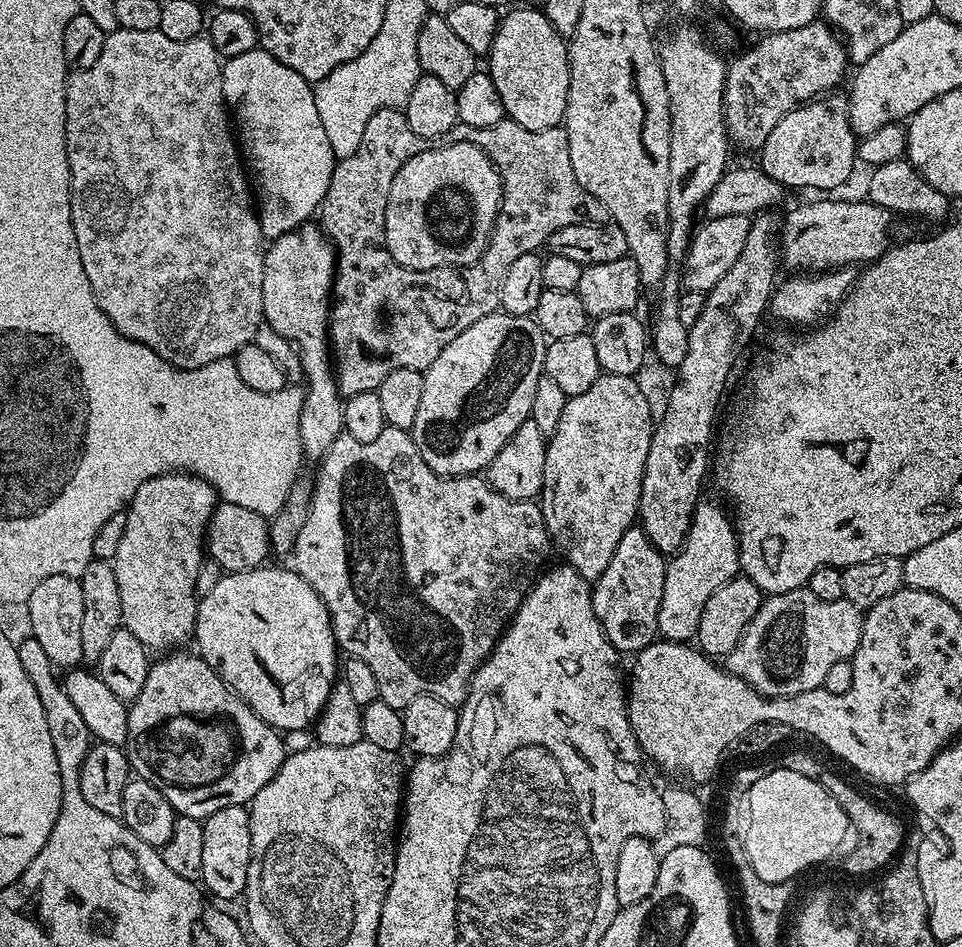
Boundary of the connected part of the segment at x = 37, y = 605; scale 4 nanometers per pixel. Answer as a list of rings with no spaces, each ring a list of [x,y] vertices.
[[[51,576],[38,582],[34,594],[30,594],[26,605],[28,624],[32,627],[31,639],[36,640],[42,650],[46,650],[46,658],[50,658],[53,666],[60,670],[71,670],[83,661],[82,654],[82,586],[74,576]]]

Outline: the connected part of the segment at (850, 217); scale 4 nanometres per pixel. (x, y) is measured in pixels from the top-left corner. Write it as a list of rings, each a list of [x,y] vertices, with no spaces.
[[[820,198],[813,204],[804,204],[796,208],[782,220],[780,230],[780,242],[778,245],[778,256],[788,270],[820,270],[827,266],[829,269],[848,268],[859,260],[871,262],[877,260],[882,253],[888,251],[892,240],[892,220],[894,214],[882,206],[861,200],[828,200],[832,198]]]

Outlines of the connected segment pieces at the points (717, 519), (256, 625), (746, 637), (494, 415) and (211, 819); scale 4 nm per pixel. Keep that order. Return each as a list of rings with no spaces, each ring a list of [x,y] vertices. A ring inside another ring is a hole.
[[[701,499],[692,515],[684,545],[667,561],[666,586],[662,586],[662,606],[658,606],[658,633],[665,640],[691,641],[702,619],[702,606],[706,606],[710,594],[726,586],[741,571],[740,537],[733,517],[725,512],[714,501]]]
[[[261,566],[251,568],[245,572],[227,573],[220,579],[218,586],[214,586],[214,590],[211,594],[199,597],[196,605],[194,644],[200,647],[197,648],[200,657],[204,659],[204,661],[208,663],[240,697],[242,697],[246,702],[246,706],[250,706],[250,710],[254,710],[254,714],[258,714],[258,718],[262,718],[262,722],[266,722],[270,727],[287,734],[287,732],[300,732],[307,724],[308,727],[315,725],[316,719],[320,717],[320,711],[326,706],[326,702],[330,698],[333,687],[338,680],[338,660],[336,664],[338,645],[336,643],[336,635],[332,629],[330,614],[326,610],[322,598],[318,598],[314,586],[310,586],[310,582],[306,582],[306,578],[299,576],[291,567],[268,567],[269,566]]]
[[[805,586],[768,596],[746,626],[738,646],[726,657],[726,667],[765,696],[797,696],[821,687],[834,662],[851,660],[862,638],[861,609],[846,599],[822,602]]]
[[[497,310],[492,315],[474,322],[474,326],[466,326],[466,330],[462,330],[462,334],[458,334],[458,338],[454,338],[454,342],[450,342],[450,346],[446,346],[446,350],[442,350],[442,354],[438,354],[438,358],[434,358],[431,366],[423,371],[422,399],[418,405],[418,415],[414,417],[414,426],[410,431],[426,466],[433,468],[440,476],[471,476],[483,473],[492,459],[502,450],[502,446],[510,442],[518,426],[522,426],[522,422],[530,419],[534,402],[534,386],[538,386],[538,378],[544,375],[544,355],[547,349],[544,331],[539,328],[532,316],[511,316]]]
[[[242,804],[222,806],[202,821],[202,874],[200,880],[217,901],[243,897],[250,866],[250,814]]]

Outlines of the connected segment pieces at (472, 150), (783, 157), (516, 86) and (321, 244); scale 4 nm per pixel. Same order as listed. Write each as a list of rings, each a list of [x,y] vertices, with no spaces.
[[[458,140],[425,147],[424,151],[407,160],[398,174],[394,174],[394,186],[390,186],[390,198],[386,198],[384,237],[390,254],[402,266],[419,272],[468,267],[480,258],[490,242],[503,196],[500,171],[478,146]]]
[[[840,94],[829,95],[825,100],[810,100],[807,104],[799,104],[794,110],[790,110],[790,114],[786,114],[786,118],[782,118],[782,122],[778,122],[774,130],[770,130],[766,142],[758,149],[758,167],[785,189],[821,188],[824,191],[821,193],[828,194],[831,193],[828,192],[831,188],[842,187],[851,178],[852,171],[858,168],[858,137],[848,123],[848,102],[843,95],[836,95]]]
[[[539,7],[516,8],[501,15],[500,28],[486,63],[486,71],[492,77],[494,90],[498,90],[498,98],[502,98],[507,119],[526,126],[526,130],[561,127],[570,90],[568,45]]]
[[[309,222],[303,224],[302,227],[296,228],[292,232],[282,234],[277,240],[271,241],[267,245],[264,254],[264,269],[262,270],[262,306],[264,307],[264,319],[267,327],[272,327],[278,335],[284,340],[289,340],[290,343],[296,344],[296,348],[300,351],[300,368],[308,375],[308,388],[303,389],[304,401],[302,402],[302,414],[300,415],[300,437],[304,443],[304,455],[305,457],[315,458],[323,457],[327,452],[328,447],[335,442],[344,432],[344,400],[340,394],[340,388],[336,384],[336,378],[334,375],[334,357],[330,351],[330,337],[328,334],[328,325],[330,323],[330,297],[332,294],[332,286],[334,283],[334,277],[336,274],[336,253],[328,239],[324,235],[323,231],[315,223]]]

